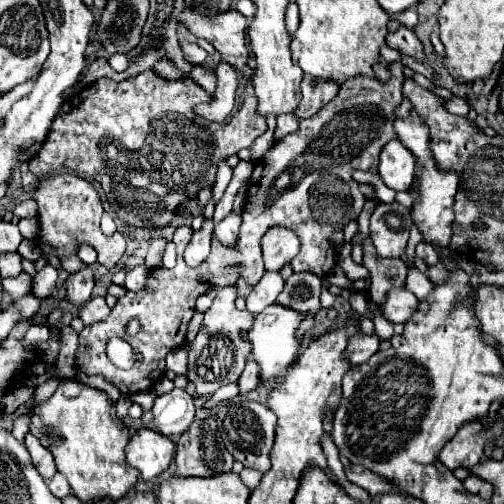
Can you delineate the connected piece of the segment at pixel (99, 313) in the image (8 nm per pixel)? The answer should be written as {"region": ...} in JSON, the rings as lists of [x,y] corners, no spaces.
{"region":[[[100,296],[90,298],[90,300],[88,300],[84,306],[80,306],[80,310],[78,310],[78,316],[80,316],[80,320],[82,320],[86,326],[104,320],[108,314],[110,314],[110,308],[106,306],[104,298],[100,298]]]}

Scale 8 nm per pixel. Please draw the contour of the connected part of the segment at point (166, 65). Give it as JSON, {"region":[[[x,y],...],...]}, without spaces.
{"region":[[[168,58],[166,60],[158,60],[154,64],[154,72],[158,76],[162,76],[162,78],[168,78],[168,80],[176,80],[176,78],[182,78],[184,76],[184,72],[180,72]]]}

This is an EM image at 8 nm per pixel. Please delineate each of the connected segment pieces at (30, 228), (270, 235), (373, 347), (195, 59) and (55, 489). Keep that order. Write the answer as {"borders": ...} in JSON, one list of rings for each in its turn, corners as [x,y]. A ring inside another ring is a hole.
{"borders":[[[[24,218],[24,220],[18,222],[18,228],[20,228],[24,238],[32,238],[32,240],[38,238],[38,230],[40,230],[38,218]]],[[[270,228],[262,236],[262,258],[264,258],[264,268],[270,272],[278,272],[284,264],[296,256],[300,250],[300,240],[298,236],[288,230],[288,228]]],[[[356,332],[354,336],[348,338],[348,346],[342,356],[350,364],[360,364],[360,362],[366,362],[378,350],[378,344],[380,344],[378,336],[366,336]]],[[[180,40],[180,46],[182,46],[182,52],[184,52],[184,58],[190,64],[194,64],[194,66],[202,66],[204,64],[204,60],[206,60],[208,54],[200,46],[196,46],[192,42],[186,42],[186,40]]],[[[56,474],[56,476],[48,482],[48,486],[50,486],[50,490],[52,490],[52,494],[54,494],[56,498],[64,498],[64,496],[70,494],[70,484],[68,484],[68,480],[64,480],[64,476],[60,476],[60,474]]]]}

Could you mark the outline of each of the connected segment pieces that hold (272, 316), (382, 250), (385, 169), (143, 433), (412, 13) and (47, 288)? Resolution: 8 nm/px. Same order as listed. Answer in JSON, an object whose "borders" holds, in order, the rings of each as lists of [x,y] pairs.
{"borders":[[[[278,304],[268,306],[264,312],[260,312],[254,318],[254,326],[250,330],[250,342],[252,342],[252,358],[262,370],[262,380],[278,380],[284,376],[288,366],[296,360],[300,354],[300,346],[296,340],[296,328],[302,322],[302,316],[298,312],[292,312],[290,308],[280,308]]],[[[398,202],[378,204],[370,216],[370,238],[378,256],[400,258],[406,252],[412,226],[410,210]]],[[[394,138],[382,148],[378,174],[388,188],[410,190],[414,182],[414,156],[400,144],[400,140]]],[[[140,428],[134,432],[126,446],[126,460],[140,472],[142,480],[160,476],[172,462],[176,444],[152,428]]],[[[408,8],[408,10],[400,12],[400,14],[398,14],[398,22],[404,24],[404,26],[408,26],[408,28],[414,28],[414,26],[418,24],[418,14],[416,14],[416,10],[414,10],[414,8]]],[[[44,264],[32,278],[32,290],[40,300],[46,300],[54,292],[56,282],[58,282],[56,268],[52,264]]]]}

